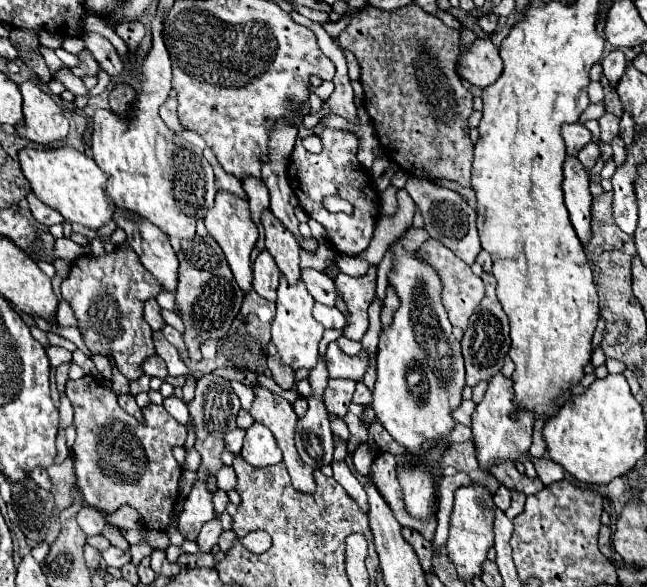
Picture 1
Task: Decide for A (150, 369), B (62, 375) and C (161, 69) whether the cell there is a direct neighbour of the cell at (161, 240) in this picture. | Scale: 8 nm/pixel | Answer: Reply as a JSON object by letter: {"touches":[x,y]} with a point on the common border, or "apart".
{"A":"apart","B":"apart","C":{"touches":[144,219]}}

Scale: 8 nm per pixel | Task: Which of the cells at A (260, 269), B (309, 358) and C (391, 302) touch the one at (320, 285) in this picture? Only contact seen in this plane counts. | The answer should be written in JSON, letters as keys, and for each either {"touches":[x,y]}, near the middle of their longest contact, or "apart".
{"A":"apart","B":{"touches":[308,290]},"C":"apart"}

